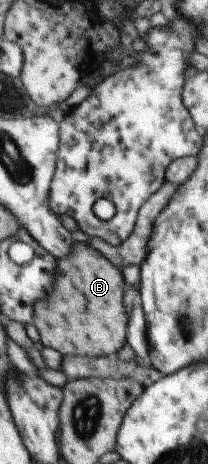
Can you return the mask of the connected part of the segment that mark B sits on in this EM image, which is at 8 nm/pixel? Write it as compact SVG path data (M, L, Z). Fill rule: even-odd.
M77 243L70 256L57 259L58 274L56 282L58 288L49 294L48 299L36 304L34 322L40 330L40 341L44 346L54 348L62 356L80 355L87 357L101 357L116 354L126 344L126 330L128 330L128 314L124 306L126 296L126 282L120 269L107 256L88 243Z

